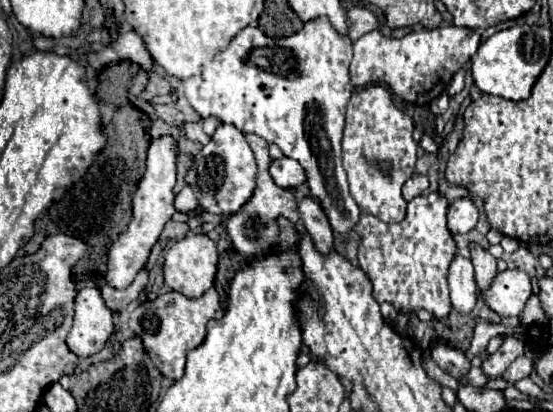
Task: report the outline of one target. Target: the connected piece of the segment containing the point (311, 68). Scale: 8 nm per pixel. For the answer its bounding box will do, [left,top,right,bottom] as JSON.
[185,16,359,240]

